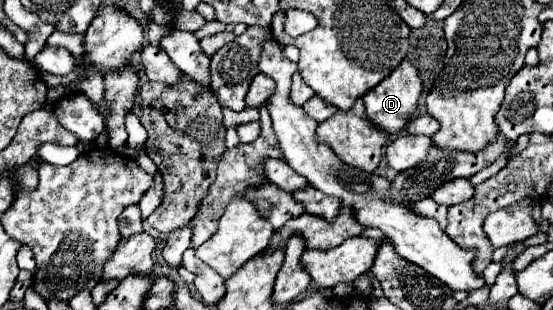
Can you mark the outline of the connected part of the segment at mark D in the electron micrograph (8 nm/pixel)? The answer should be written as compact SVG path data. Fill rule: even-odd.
M403 61L395 71L391 71L391 75L387 75L387 79L383 79L383 83L379 83L379 87L371 89L363 97L365 113L377 129L383 129L383 133L387 135L397 135L413 119L419 95L421 95L421 79L417 75L417 69L409 61Z

